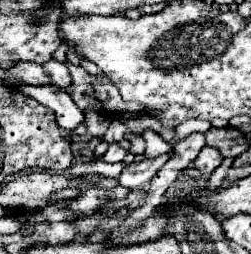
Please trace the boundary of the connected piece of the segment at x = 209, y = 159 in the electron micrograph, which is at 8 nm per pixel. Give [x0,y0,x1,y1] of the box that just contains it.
[192,147,222,175]

